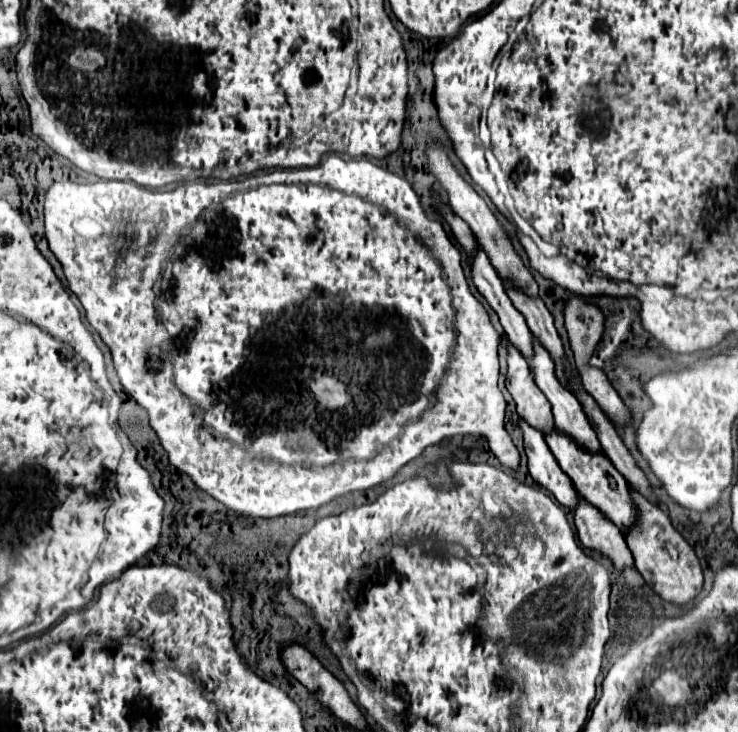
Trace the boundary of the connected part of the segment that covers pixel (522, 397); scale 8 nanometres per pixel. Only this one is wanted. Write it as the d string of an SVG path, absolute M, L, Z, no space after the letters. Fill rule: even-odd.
M508 345L508 379L506 387L516 401L518 415L534 429L548 433L554 429L552 423L552 405L536 387L534 377L530 373L528 363L516 351L516 347Z

